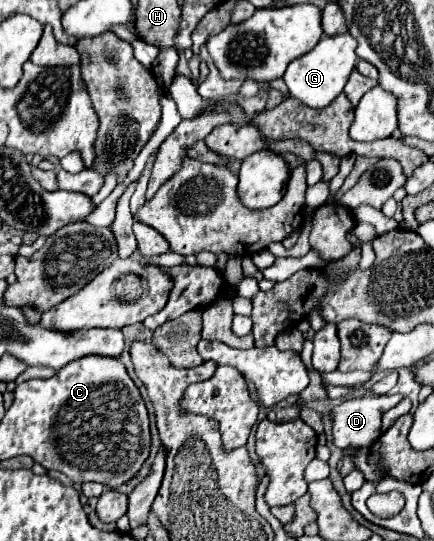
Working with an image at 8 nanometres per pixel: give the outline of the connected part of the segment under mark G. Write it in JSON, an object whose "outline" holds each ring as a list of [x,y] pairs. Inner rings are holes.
{"outline":[[[348,32],[336,36],[322,36],[322,40],[316,44],[314,50],[288,64],[282,78],[290,90],[290,96],[310,108],[326,108],[344,90],[348,76],[358,64],[358,56],[354,50],[356,40]]]}

